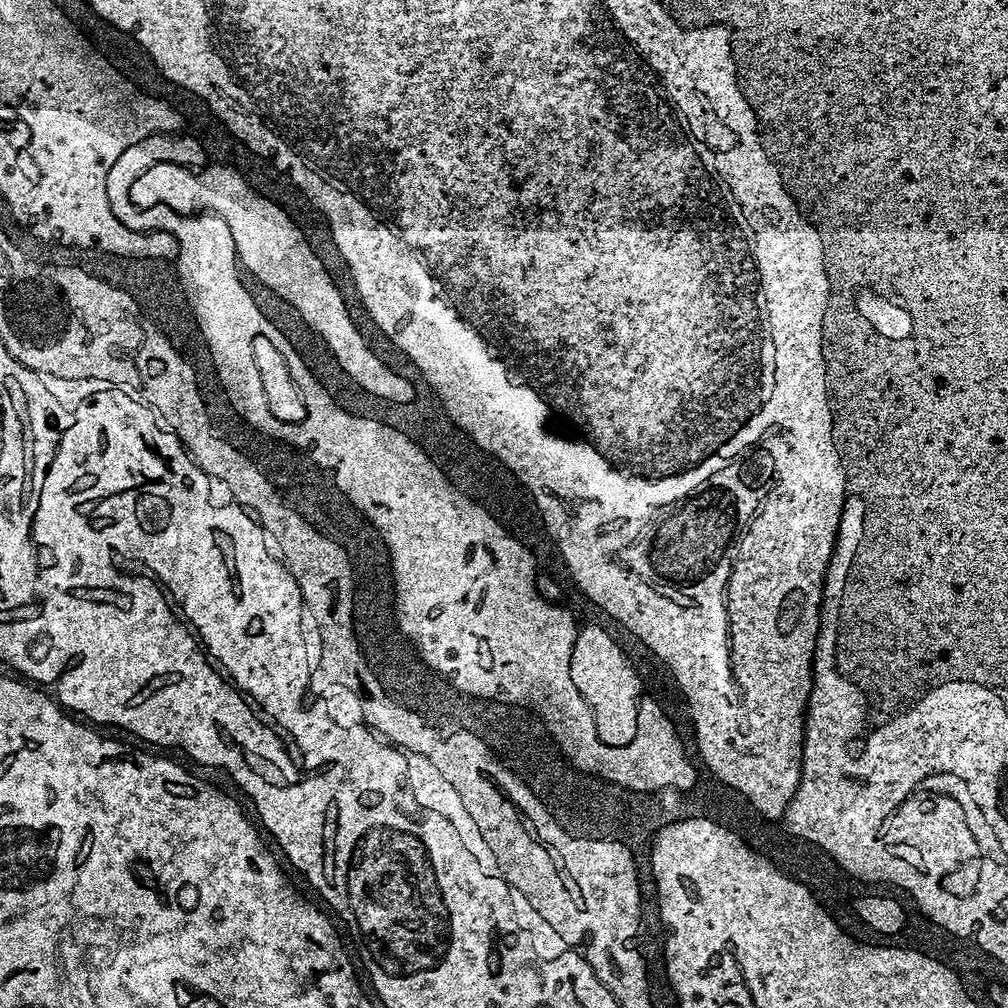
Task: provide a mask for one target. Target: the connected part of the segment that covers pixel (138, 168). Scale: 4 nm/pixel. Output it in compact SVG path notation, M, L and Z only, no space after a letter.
M156 133L144 139L135 140L122 152L121 157L114 162L114 165L110 166L110 171L106 176L107 201L110 202L111 214L116 220L122 222L124 227L134 229L137 232L149 232L157 229L157 209L141 210L140 207L134 206L130 198L130 187L146 170L160 164L182 165L184 168L193 170L203 169L207 165L207 152L202 150L201 143L198 142L195 135L187 135L176 138L174 134Z

